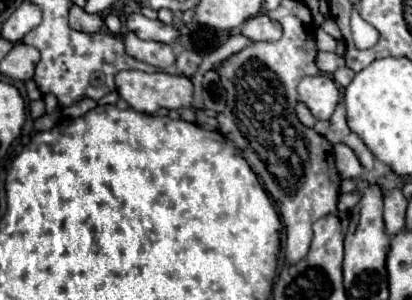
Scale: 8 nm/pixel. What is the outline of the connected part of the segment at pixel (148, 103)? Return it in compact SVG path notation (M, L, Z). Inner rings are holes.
M126 70L116 74L116 88L122 100L128 102L130 108L146 114L158 112L158 108L166 110L178 110L178 108L190 108L192 106L192 82L186 76L178 74L166 74L166 72L138 72L138 70Z

